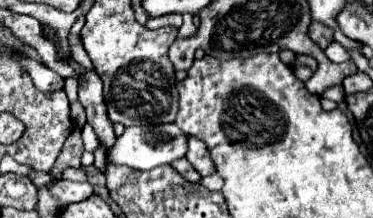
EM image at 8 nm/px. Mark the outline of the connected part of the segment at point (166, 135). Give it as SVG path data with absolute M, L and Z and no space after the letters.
M176 123L126 127L124 133L116 137L116 143L106 151L106 165L126 165L138 171L148 171L184 157L186 149L186 135L180 131L180 127L176 127Z

